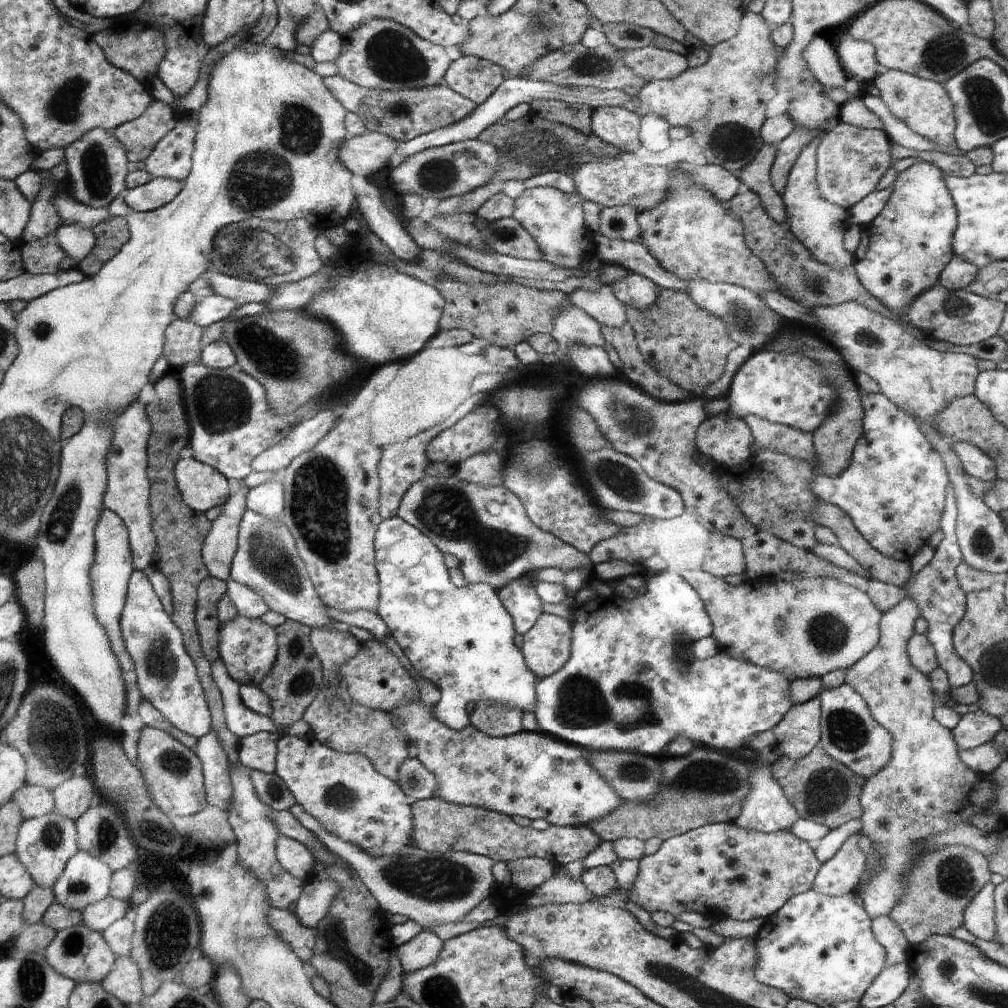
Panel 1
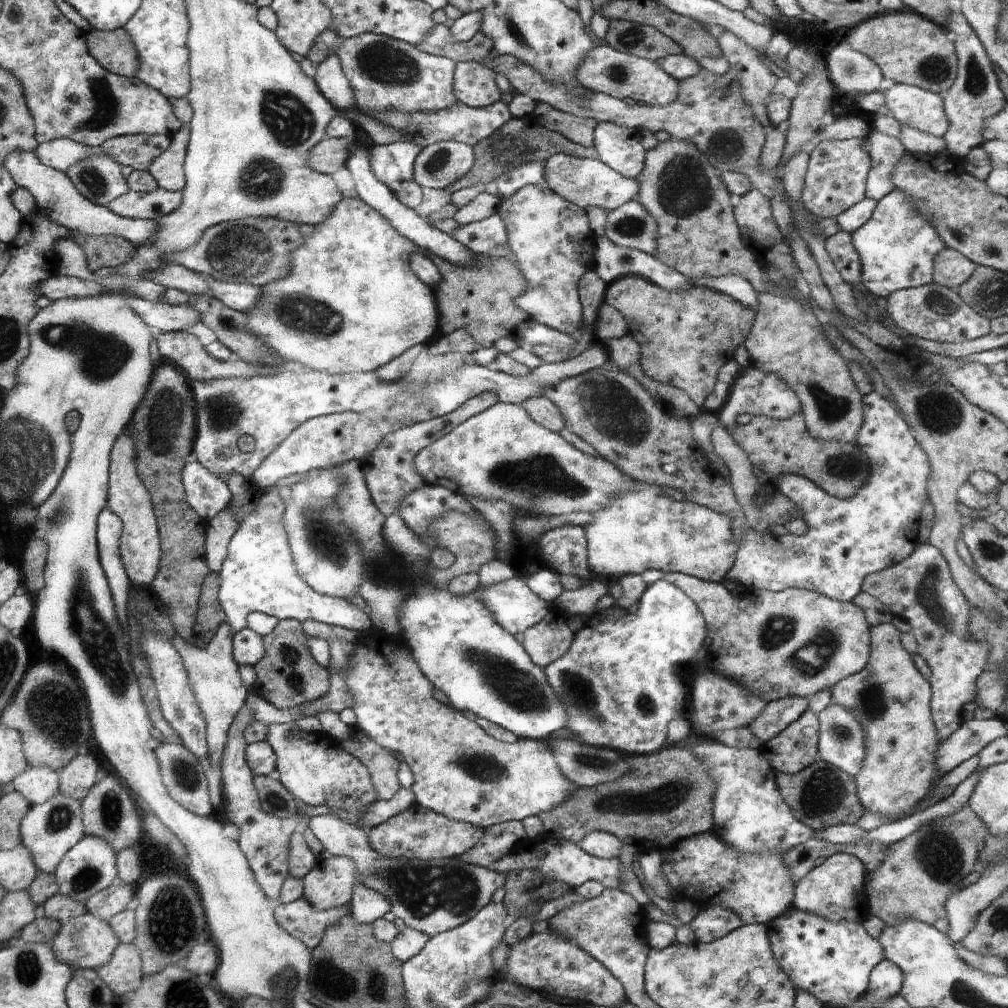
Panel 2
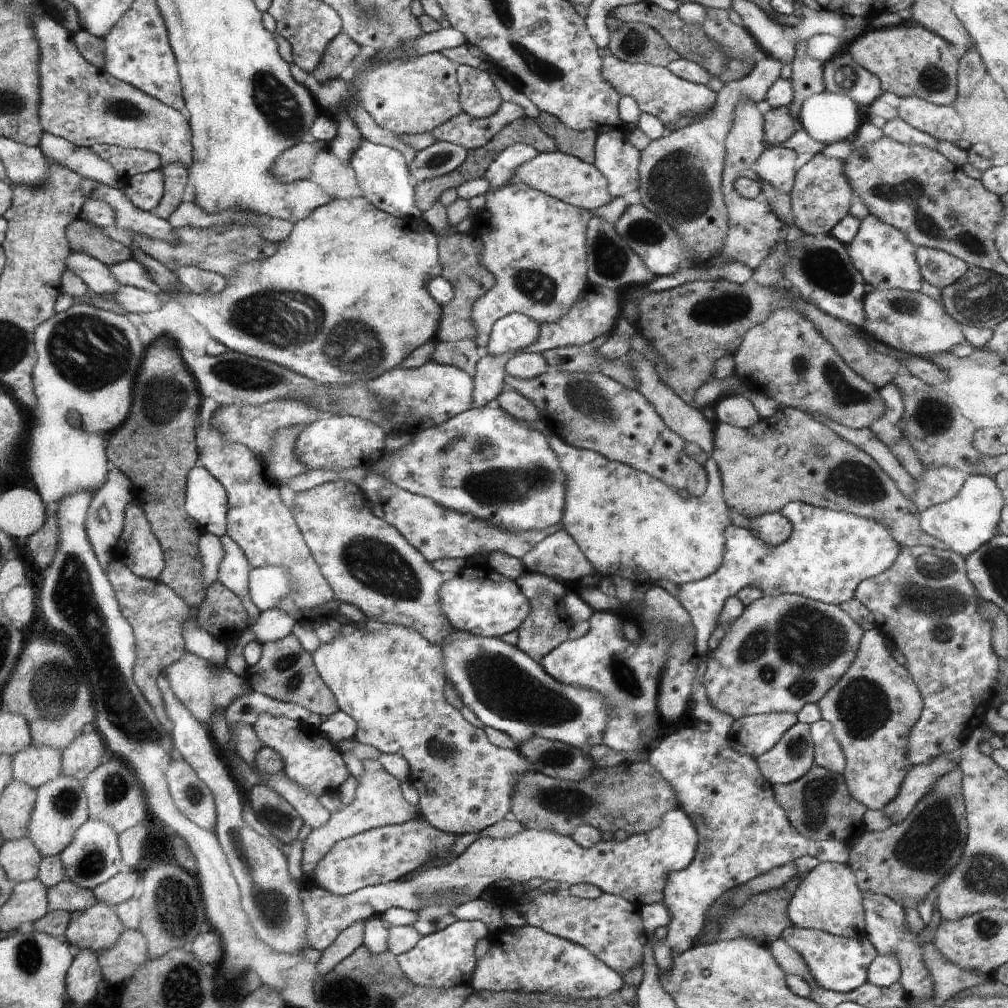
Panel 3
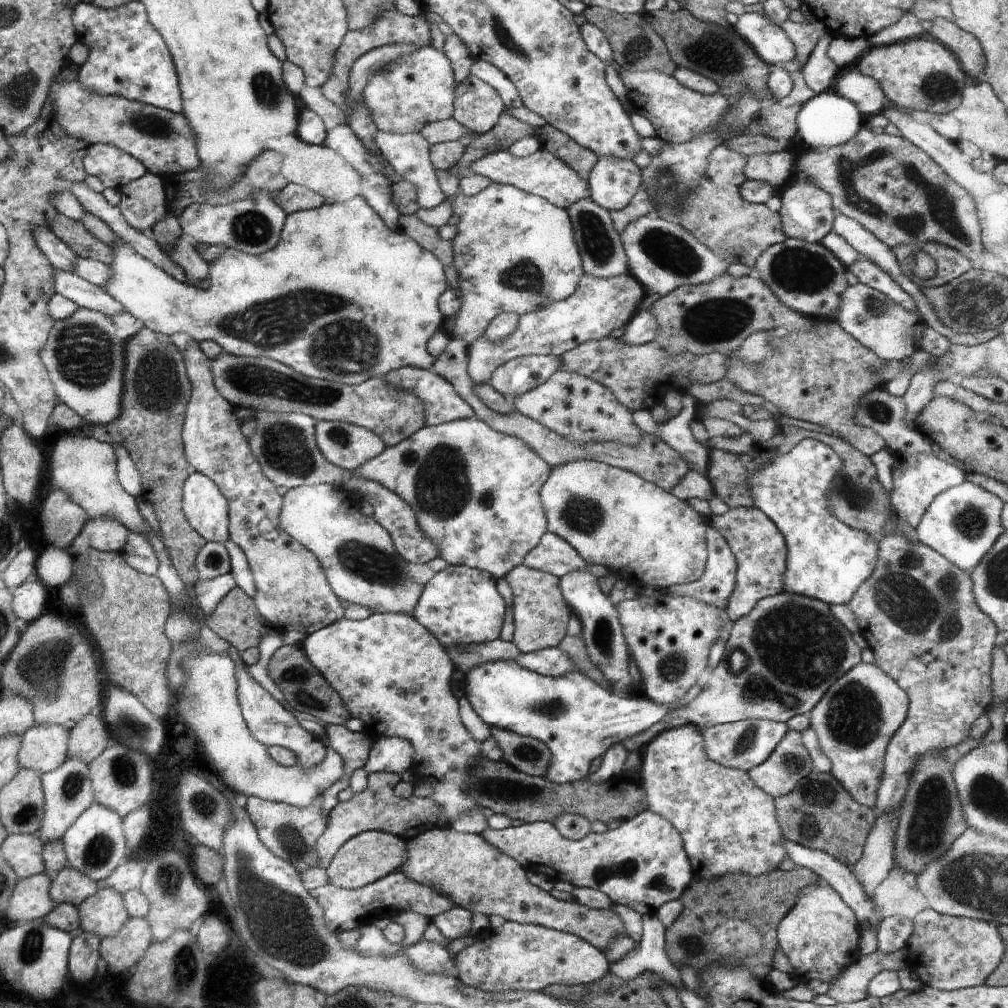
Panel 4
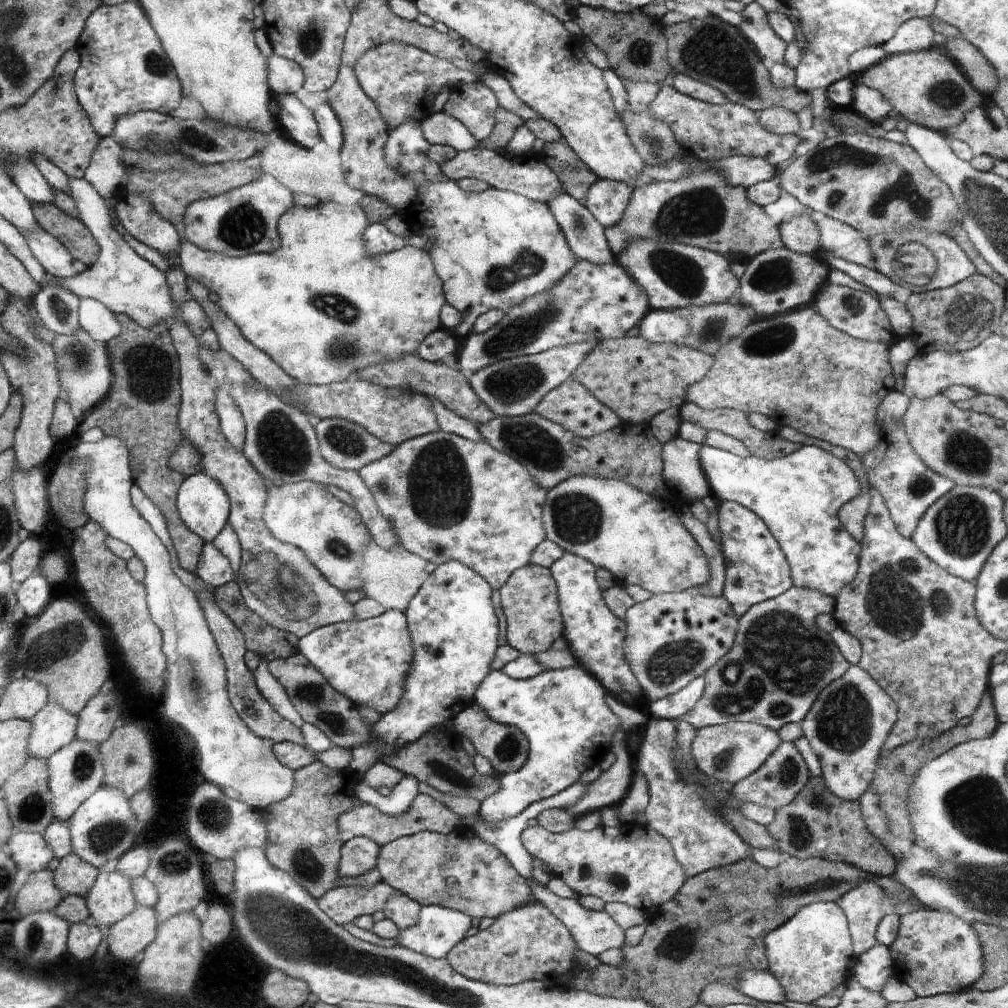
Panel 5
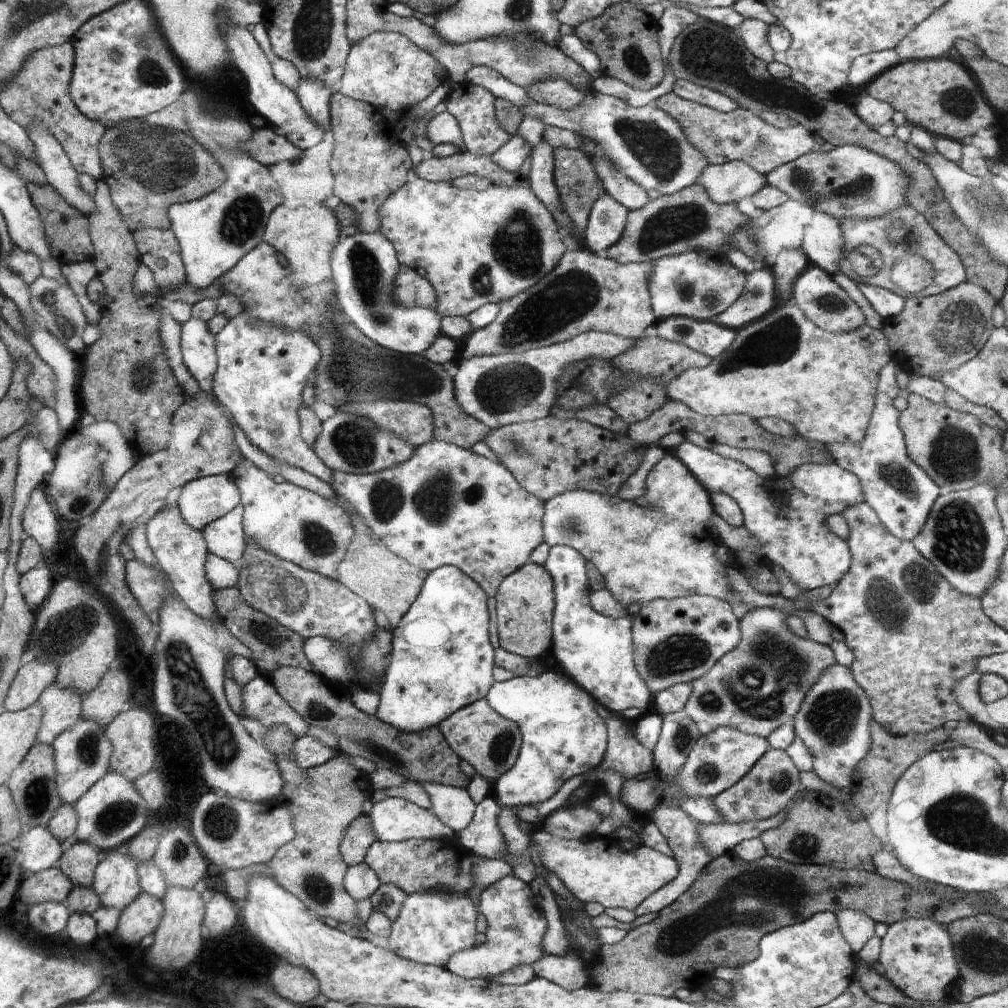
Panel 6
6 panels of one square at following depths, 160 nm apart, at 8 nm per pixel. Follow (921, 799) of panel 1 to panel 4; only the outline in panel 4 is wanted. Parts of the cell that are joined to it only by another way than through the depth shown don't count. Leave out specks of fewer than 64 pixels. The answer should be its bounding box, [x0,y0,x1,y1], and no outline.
[809,661,908,809]

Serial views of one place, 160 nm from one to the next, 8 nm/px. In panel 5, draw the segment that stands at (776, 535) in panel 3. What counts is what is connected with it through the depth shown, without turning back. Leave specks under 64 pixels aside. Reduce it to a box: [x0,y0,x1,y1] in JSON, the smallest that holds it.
[719,500,792,618]

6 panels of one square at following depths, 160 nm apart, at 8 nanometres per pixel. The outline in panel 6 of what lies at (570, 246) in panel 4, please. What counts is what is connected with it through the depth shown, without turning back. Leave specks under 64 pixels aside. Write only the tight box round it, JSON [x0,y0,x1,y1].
[380,183,566,317]

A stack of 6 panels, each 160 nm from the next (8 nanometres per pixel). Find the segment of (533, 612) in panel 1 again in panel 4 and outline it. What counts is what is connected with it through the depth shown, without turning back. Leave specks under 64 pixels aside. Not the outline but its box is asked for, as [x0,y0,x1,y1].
[412,565,506,649]

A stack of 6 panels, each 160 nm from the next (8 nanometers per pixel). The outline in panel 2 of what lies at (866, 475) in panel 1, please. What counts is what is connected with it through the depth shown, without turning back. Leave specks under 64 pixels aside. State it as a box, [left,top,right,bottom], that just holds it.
[725,391,930,602]

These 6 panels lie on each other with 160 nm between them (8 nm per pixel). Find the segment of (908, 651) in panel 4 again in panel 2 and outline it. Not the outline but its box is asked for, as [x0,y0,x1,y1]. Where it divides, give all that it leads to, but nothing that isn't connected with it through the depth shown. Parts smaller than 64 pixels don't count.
[861,542,989,742]

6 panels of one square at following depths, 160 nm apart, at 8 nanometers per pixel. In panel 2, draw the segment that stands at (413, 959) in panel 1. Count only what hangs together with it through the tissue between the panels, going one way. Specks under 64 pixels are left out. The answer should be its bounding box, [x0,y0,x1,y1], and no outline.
[305,815,505,964]

